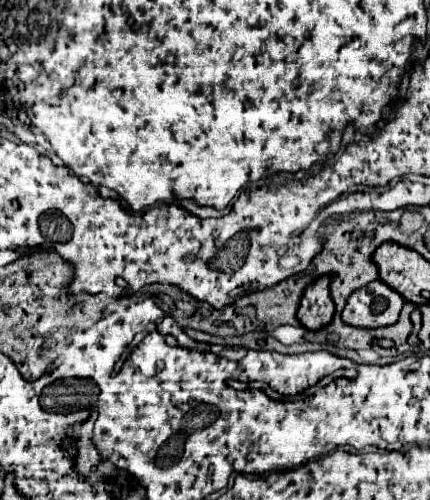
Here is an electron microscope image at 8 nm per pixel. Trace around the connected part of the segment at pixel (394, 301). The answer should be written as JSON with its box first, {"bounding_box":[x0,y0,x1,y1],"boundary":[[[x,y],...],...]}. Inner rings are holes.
{"bounding_box":[341,280,405,328],"boundary":[[[375,280],[369,286],[353,292],[341,314],[345,324],[357,328],[381,328],[399,320],[399,312],[405,300],[383,280]]]}

